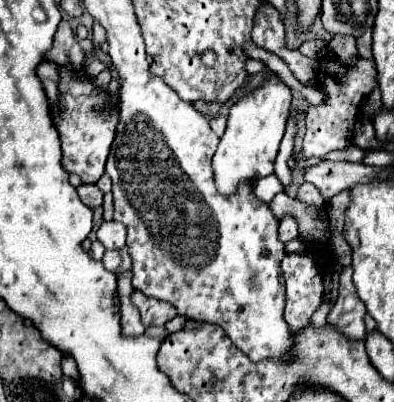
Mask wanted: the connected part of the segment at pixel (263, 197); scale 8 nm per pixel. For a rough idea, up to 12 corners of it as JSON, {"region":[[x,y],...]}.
{"region":[[276,174],[260,178],[254,194],[264,204],[270,204],[282,182]]}

